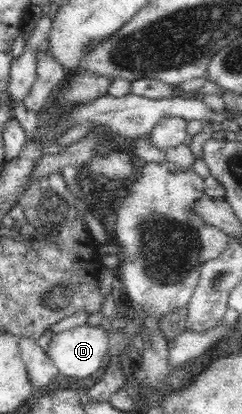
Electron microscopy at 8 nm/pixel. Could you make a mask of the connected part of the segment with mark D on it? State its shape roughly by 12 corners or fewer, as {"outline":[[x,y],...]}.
{"outline":[[105,325],[53,336],[47,354],[61,375],[103,369]]}

